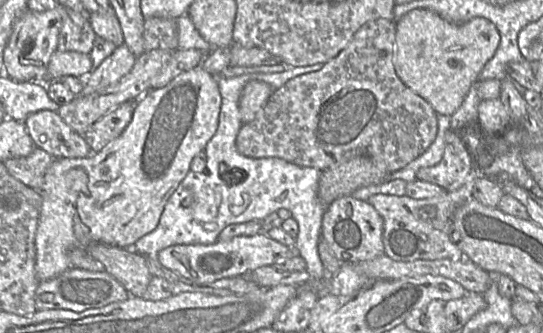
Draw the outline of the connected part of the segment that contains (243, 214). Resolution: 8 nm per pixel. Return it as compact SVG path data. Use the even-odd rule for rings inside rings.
M323 63L310 66L288 67L281 73L248 73L237 77L219 77L219 91L221 94L221 109L218 127L205 147L206 165L201 172L189 171L176 190L165 204L157 227L150 233L142 236L133 245L132 249L147 257L157 256L158 253L169 246L179 244L203 244L210 245L218 241L222 230L231 224L245 223L249 221L262 221L269 214L279 209L287 209L292 213L293 219L298 223L299 233L295 239L295 251L306 262L306 270L312 280L321 280L324 268L318 253L318 244L322 239L322 220L326 208L318 198L318 181L321 175L319 169L298 166L280 158L250 158L242 155L236 147L238 133L243 126L240 115L240 98L245 85L251 80L268 83L273 90L279 89L287 81L297 76L315 72L323 67ZM187 195L191 195L192 205L188 208L182 205Z

